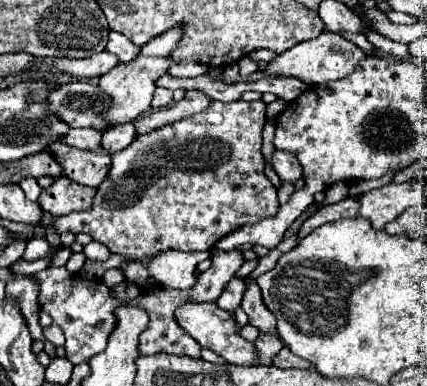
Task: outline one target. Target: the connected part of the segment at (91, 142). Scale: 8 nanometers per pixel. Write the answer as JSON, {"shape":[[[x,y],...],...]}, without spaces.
{"shape":[[[93,128],[69,130],[67,134],[63,134],[63,142],[69,146],[75,146],[75,148],[87,148],[87,150],[107,154],[101,148],[101,132],[93,130]]]}

